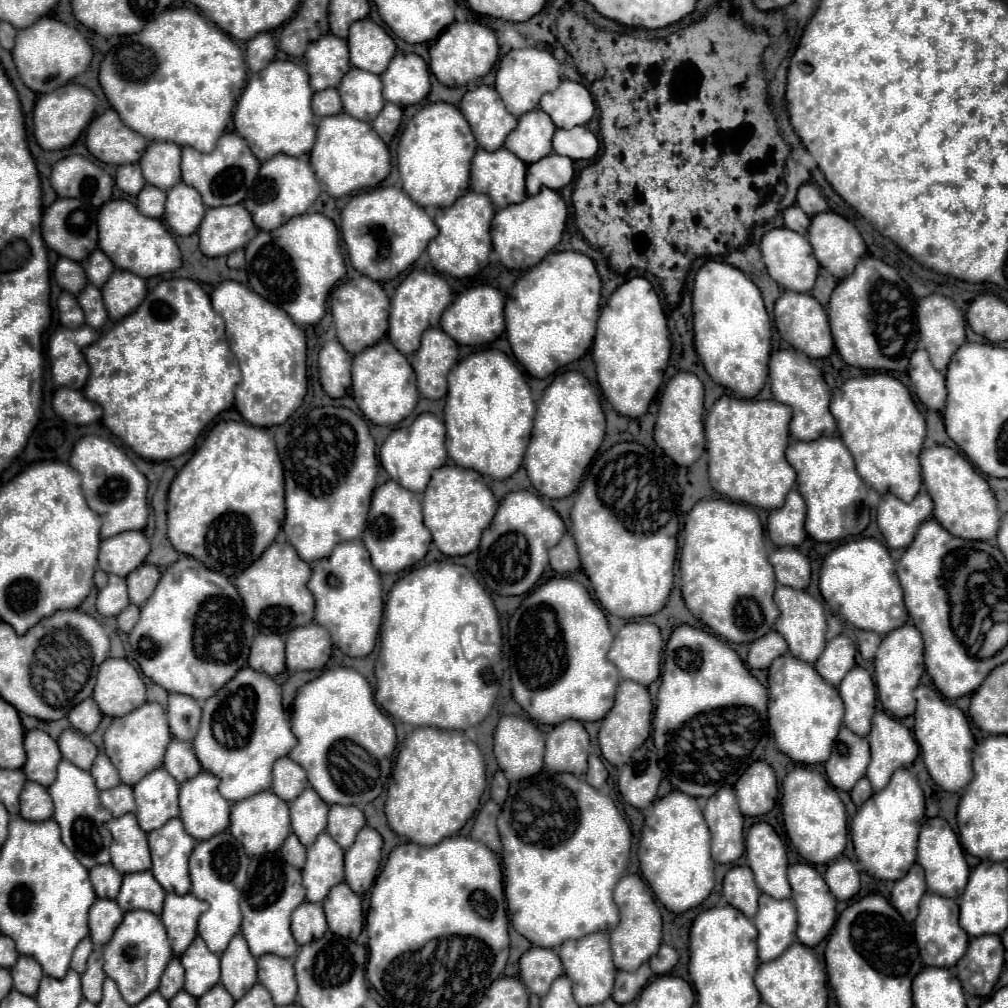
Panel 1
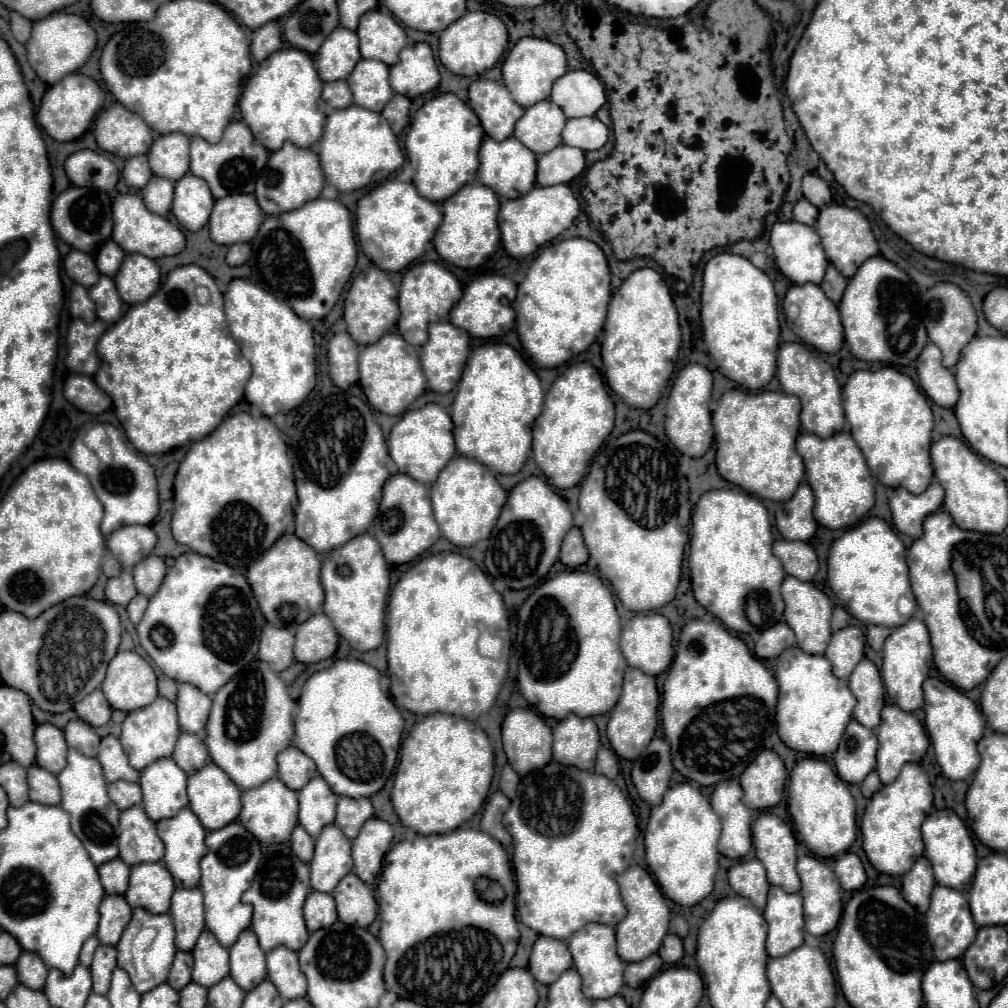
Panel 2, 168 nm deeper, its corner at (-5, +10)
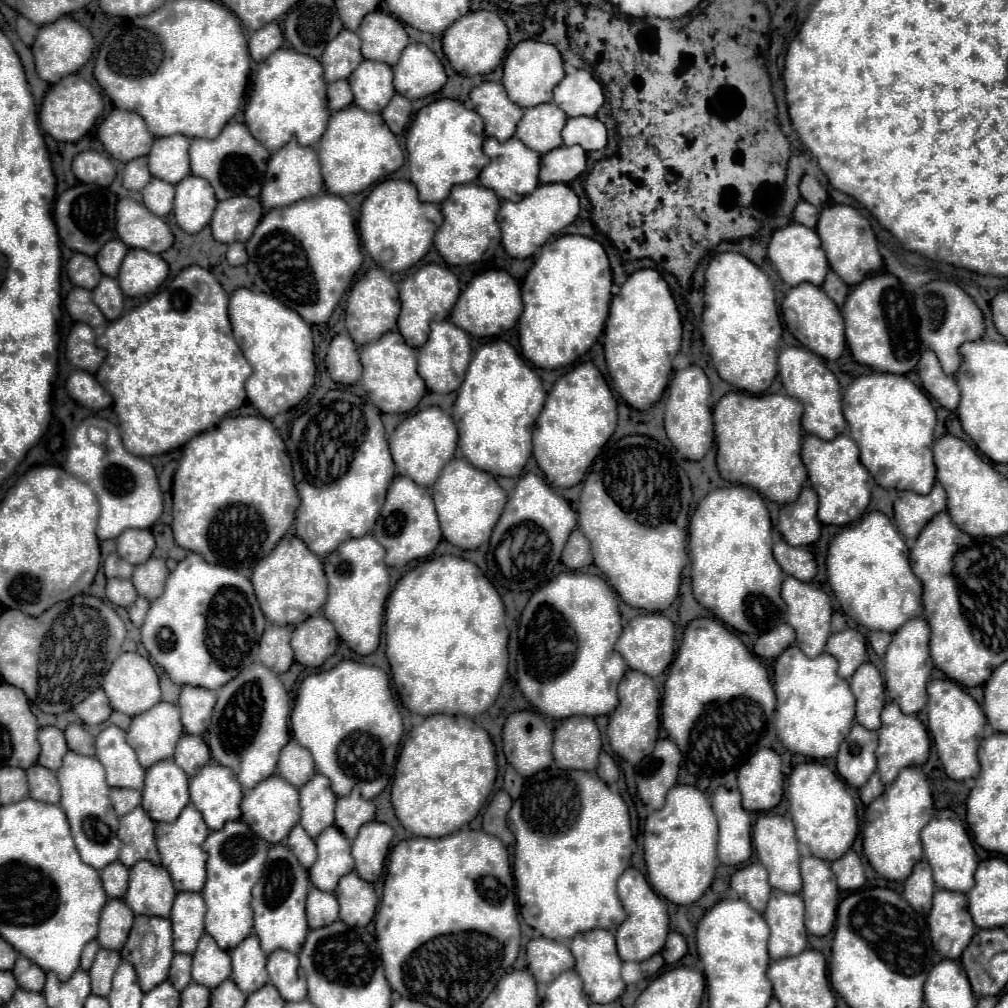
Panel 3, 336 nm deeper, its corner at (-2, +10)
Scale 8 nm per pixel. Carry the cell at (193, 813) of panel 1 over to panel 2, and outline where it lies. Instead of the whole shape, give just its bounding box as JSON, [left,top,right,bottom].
[187,763,241,831]

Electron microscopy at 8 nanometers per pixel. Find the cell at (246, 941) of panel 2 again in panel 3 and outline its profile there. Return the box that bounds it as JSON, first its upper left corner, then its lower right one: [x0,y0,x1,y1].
[230,933,268,993]

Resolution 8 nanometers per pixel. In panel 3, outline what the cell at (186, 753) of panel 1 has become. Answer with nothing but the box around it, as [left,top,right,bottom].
[174,735,210,777]

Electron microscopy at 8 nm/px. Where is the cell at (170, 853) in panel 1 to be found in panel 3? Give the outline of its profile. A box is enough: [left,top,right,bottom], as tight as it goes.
[156,805,210,891]

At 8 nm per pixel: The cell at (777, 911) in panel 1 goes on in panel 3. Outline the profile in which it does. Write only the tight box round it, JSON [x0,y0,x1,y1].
[764,889,808,959]

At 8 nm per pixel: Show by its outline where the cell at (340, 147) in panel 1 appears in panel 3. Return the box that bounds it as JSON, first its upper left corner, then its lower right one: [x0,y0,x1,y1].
[318,105,404,195]

